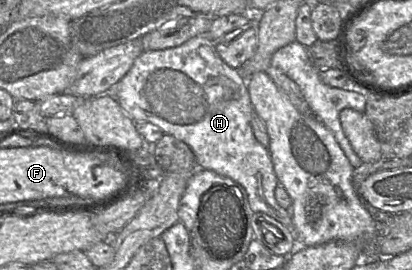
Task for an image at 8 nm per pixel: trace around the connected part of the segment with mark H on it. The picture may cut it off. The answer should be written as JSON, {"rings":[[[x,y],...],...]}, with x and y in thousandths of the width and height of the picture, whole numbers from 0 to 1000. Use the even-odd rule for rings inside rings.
{"rings":[[[502,130],[473,133],[432,174],[350,189],[279,315],[279,363],[328,456],[367,456],[383,467],[398,500],[415,500],[449,530],[466,556],[481,622],[519,633],[583,681],[600,715],[612,785],[643,789],[716,863],[704,774],[684,770],[667,733],[667,696],[677,670],[653,559],[614,496],[609,430],[617,407],[597,289],[532,211],[522,156]]]}

